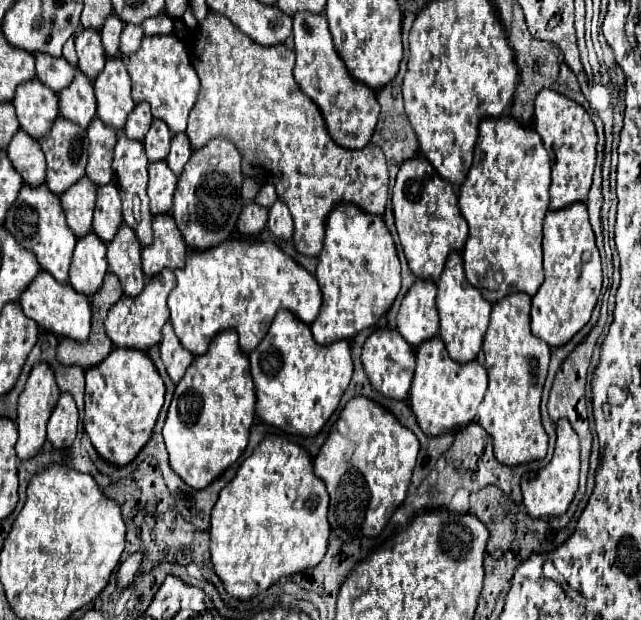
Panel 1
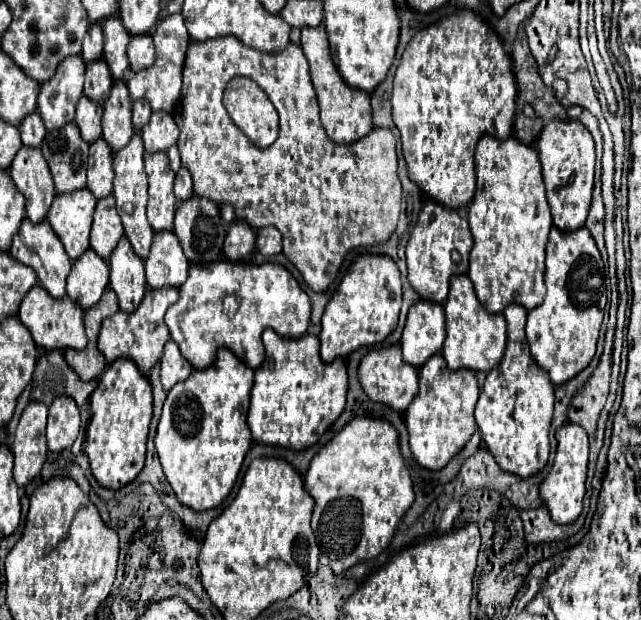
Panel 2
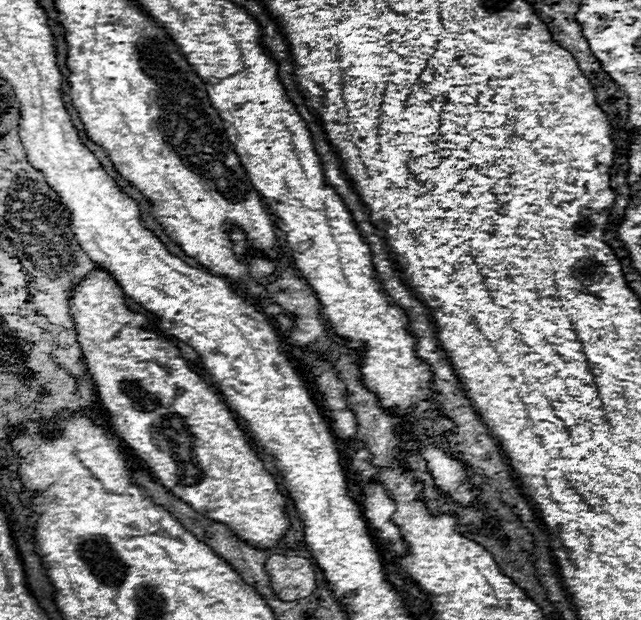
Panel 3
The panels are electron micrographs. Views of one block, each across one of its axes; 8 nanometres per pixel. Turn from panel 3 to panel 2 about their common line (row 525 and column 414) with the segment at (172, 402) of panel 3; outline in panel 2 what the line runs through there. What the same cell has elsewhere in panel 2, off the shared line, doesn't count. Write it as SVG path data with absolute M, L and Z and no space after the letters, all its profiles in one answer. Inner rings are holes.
M426 200L406 246L408 280L412 288L420 294L420 298L430 302L444 302L448 296L450 276L468 272L470 248L472 234L468 228L468 220L460 218L460 214L454 208L440 206L434 200Z

